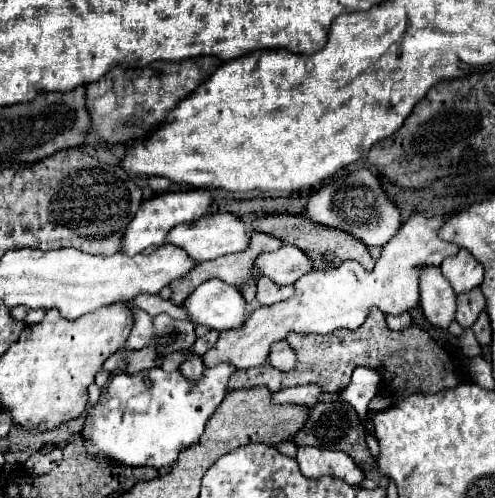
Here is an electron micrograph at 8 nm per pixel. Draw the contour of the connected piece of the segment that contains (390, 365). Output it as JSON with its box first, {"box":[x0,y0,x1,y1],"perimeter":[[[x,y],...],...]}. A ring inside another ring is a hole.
{"box":[229,309,461,405],"perimeter":[[[371,309],[365,323],[355,329],[339,329],[331,335],[315,333],[291,333],[286,337],[289,345],[297,351],[297,367],[291,373],[281,373],[267,365],[255,369],[241,369],[237,371],[231,381],[229,389],[251,389],[251,387],[269,387],[271,391],[281,391],[285,387],[309,385],[317,383],[317,387],[325,387],[325,393],[339,395],[351,383],[351,373],[357,367],[375,369],[383,379],[383,389],[391,395],[391,405],[407,399],[415,393],[435,393],[441,389],[457,387],[461,381],[457,377],[455,365],[451,363],[451,355],[439,345],[437,355],[437,341],[429,337],[429,333],[417,325],[409,325],[403,331],[391,331],[385,323],[385,315],[377,309]]]}

